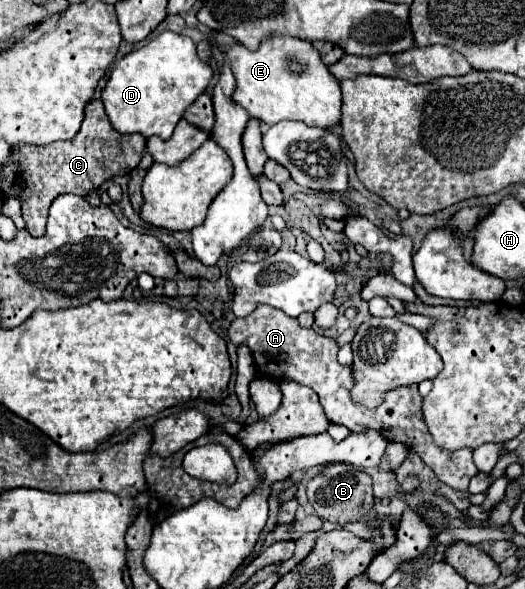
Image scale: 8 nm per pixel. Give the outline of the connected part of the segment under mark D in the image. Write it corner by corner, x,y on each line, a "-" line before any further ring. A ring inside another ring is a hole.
163,32
115,64
109,82
101,92
101,102
113,130
119,134
141,132
145,140
151,136
169,140
187,106
205,92
211,78
213,70
209,64
199,60
191,38
175,32

